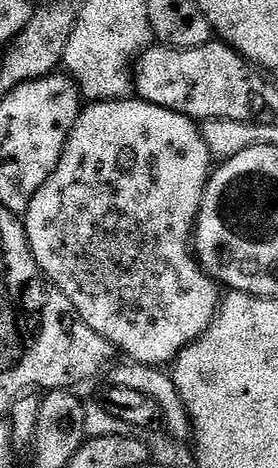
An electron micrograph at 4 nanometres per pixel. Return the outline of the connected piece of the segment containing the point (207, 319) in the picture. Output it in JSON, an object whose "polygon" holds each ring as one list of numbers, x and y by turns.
{"polygon":[[139,97,122,99,106,99,92,101,81,110,76,119,74,129,68,132,68,140,56,168,48,172,48,180,34,193,27,211,22,216,24,232,28,235,28,244,41,272,53,288,61,291,63,298,74,309,78,309,78,317,98,333,106,341,117,348,121,356,145,363,151,367,164,367,176,360,216,319,222,302,222,287,212,276,207,275,194,254,194,232,196,218,202,205,204,190,208,177,214,170,214,156,204,139,204,132,197,120,186,117,182,113,174,113,165,107,147,103]]}

